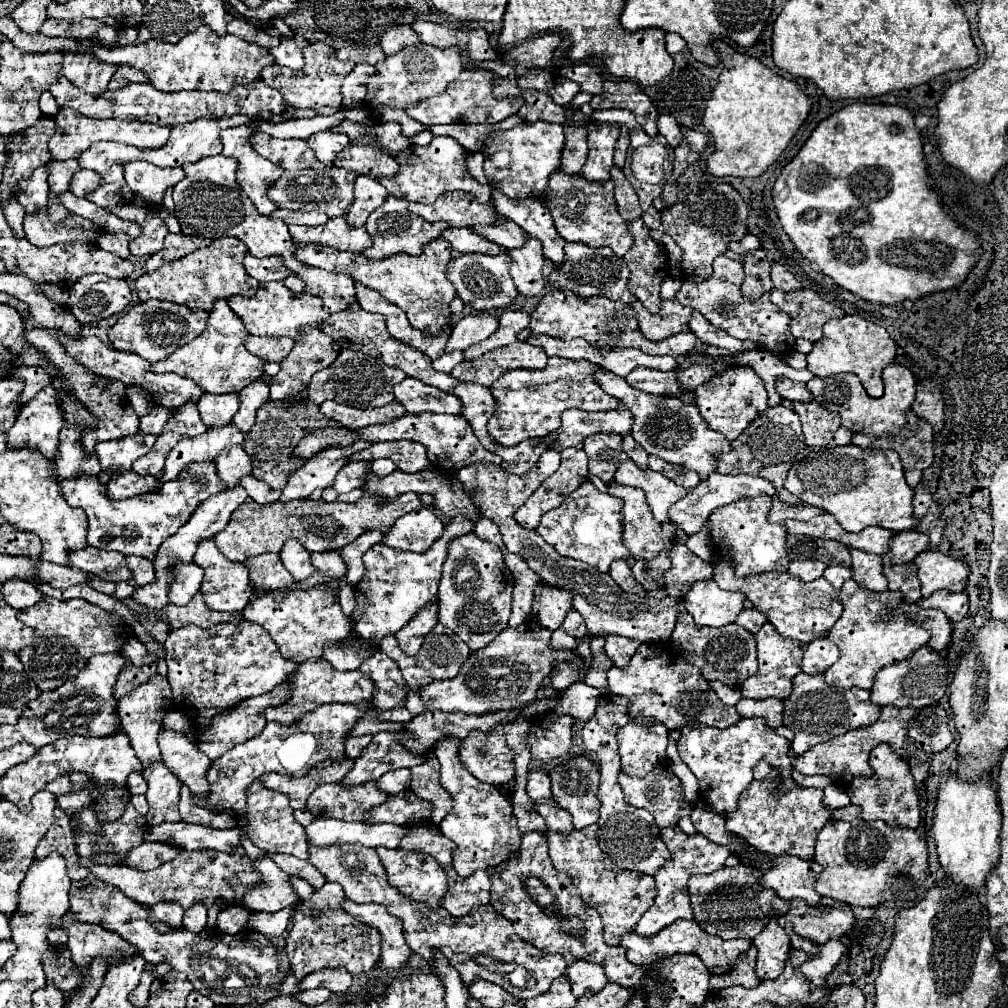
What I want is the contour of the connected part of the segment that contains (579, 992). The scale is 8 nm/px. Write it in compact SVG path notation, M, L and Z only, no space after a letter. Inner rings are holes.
M575 961L573 965L567 967L567 977L571 979L573 985L573 995L579 999L587 993L597 993L605 983L609 981L605 977L603 967L597 967L597 963L587 963L587 961Z

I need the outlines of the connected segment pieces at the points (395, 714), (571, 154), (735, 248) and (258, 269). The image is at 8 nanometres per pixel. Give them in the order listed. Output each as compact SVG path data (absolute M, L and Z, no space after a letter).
M393 709L393 711L377 711L379 719L389 719L389 721L399 721L399 723L407 723L409 719L413 719L413 715L407 709Z
M585 125L567 127L565 133L565 151L561 151L561 169L569 175L581 171L587 161L587 143L585 143Z
M747 233L741 241L729 243L729 247L727 247L727 249L731 249L731 251L733 251L733 253L737 253L737 255L741 255L741 253L747 253L747 251L755 251L755 249L759 249L759 247L761 247L759 239L757 239L755 235Z
M247 253L245 269L257 281L279 281L279 279L285 279L291 275L289 267L285 267L285 263L281 263L281 257L277 257L277 255L257 259L251 253Z

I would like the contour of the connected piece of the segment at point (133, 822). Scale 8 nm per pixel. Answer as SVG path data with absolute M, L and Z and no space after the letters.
M131 803L125 807L123 817L119 821L115 821L115 823L105 823L105 825L99 823L99 817L93 811L89 811L89 809L81 811L79 817L81 817L83 829L81 829L81 835L77 835L77 851L83 857L89 857L89 859L93 859L97 863L117 863L119 865L123 861L125 853L131 847L137 847L137 845L143 843L141 837L143 837L143 831L145 831L145 825L147 823L145 823L145 817L139 815L133 809Z

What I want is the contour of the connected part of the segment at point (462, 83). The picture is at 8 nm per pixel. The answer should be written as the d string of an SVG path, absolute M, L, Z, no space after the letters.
M465 69L441 95L433 95L417 103L415 107L405 109L407 115L423 125L439 125L439 123L485 123L493 125L509 115L515 115L521 109L521 97L505 97L497 99L493 95L493 85L497 83L497 75L491 71L469 71Z

